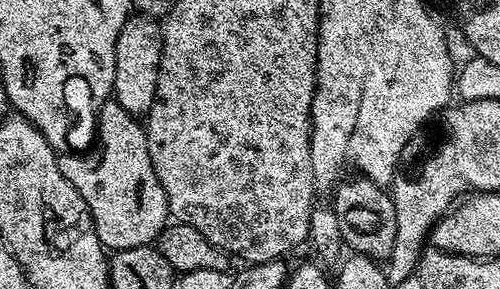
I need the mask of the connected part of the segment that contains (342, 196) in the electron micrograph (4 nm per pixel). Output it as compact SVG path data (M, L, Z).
M361 176L347 177L337 190L332 209L339 220L342 242L350 245L353 253L367 254L375 260L389 260L396 240L396 204L391 191Z

